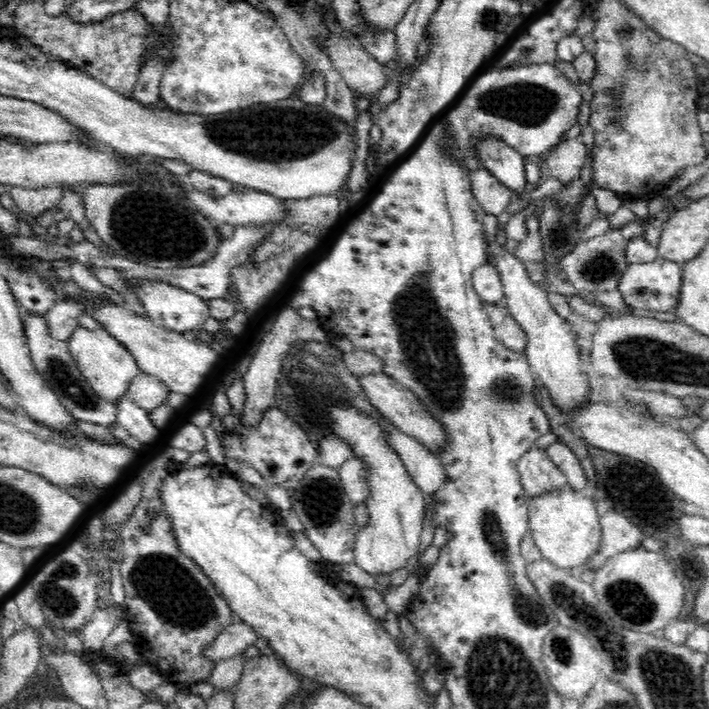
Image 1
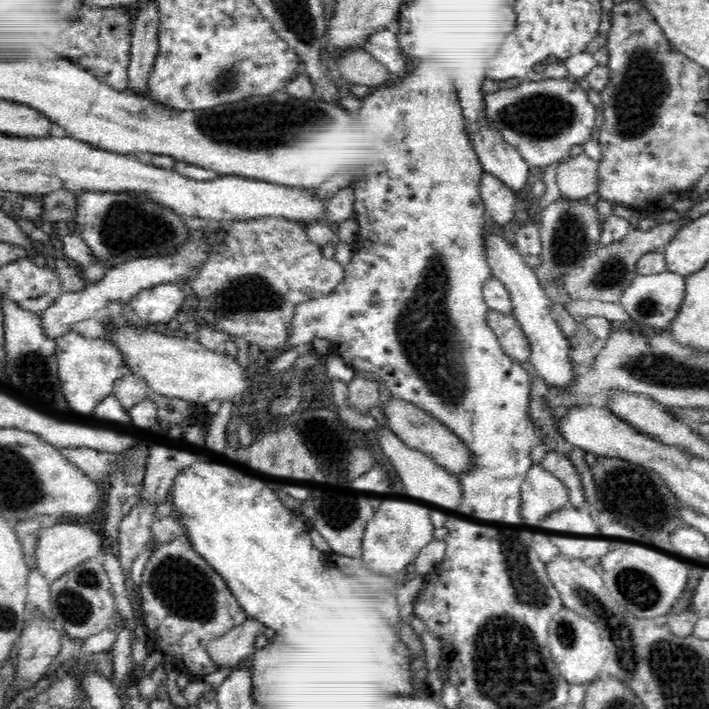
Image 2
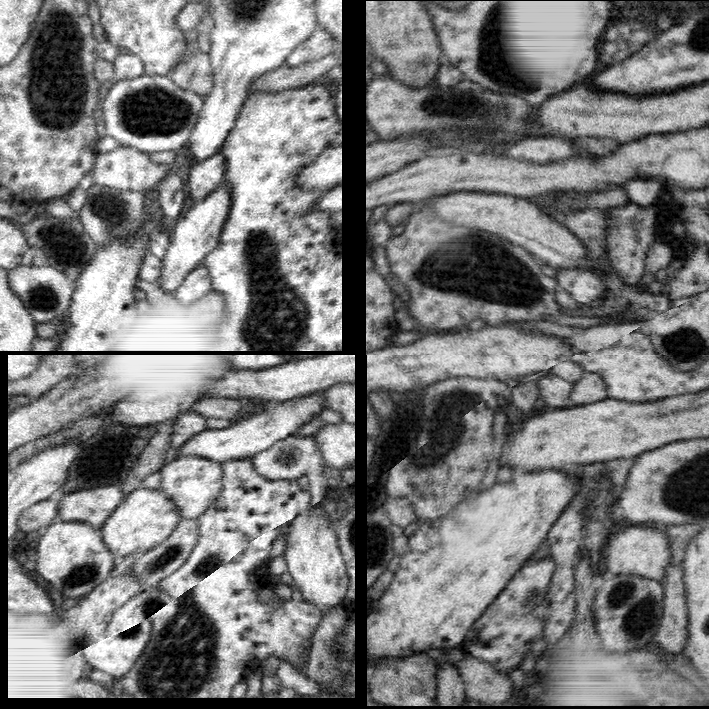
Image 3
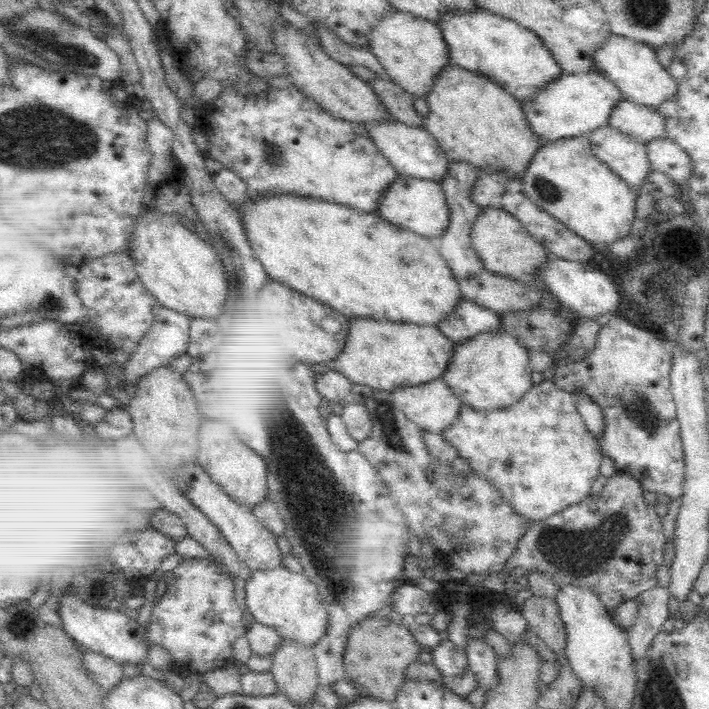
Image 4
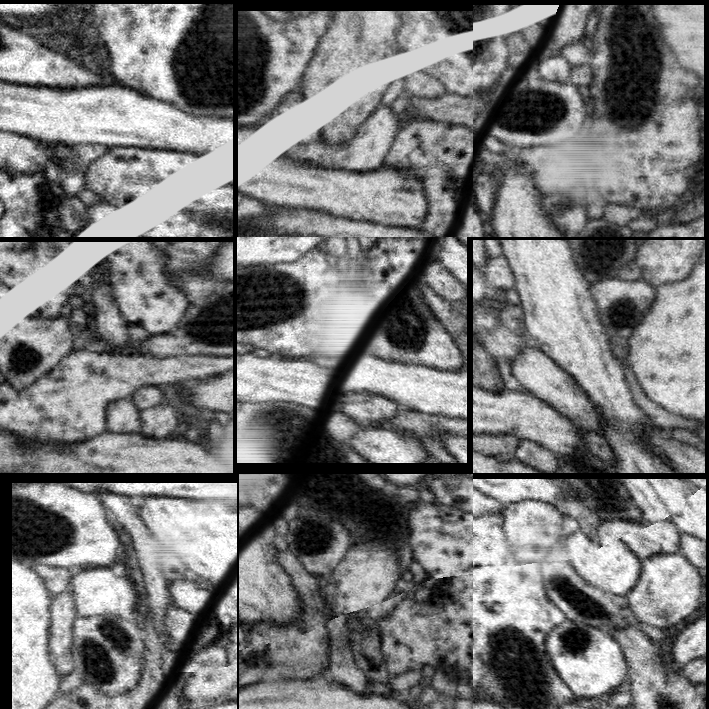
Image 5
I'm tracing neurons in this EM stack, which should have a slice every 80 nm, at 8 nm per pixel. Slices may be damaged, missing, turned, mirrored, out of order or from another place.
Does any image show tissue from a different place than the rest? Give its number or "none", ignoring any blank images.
4

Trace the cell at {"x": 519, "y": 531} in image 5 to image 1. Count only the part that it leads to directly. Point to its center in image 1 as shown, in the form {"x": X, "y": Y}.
{"x": 540, "y": 474}

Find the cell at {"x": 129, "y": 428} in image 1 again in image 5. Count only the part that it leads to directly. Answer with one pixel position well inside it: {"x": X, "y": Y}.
{"x": 124, "y": 418}

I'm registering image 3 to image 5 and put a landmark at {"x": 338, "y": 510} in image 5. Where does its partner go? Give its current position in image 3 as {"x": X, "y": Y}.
{"x": 348, "y": 511}

